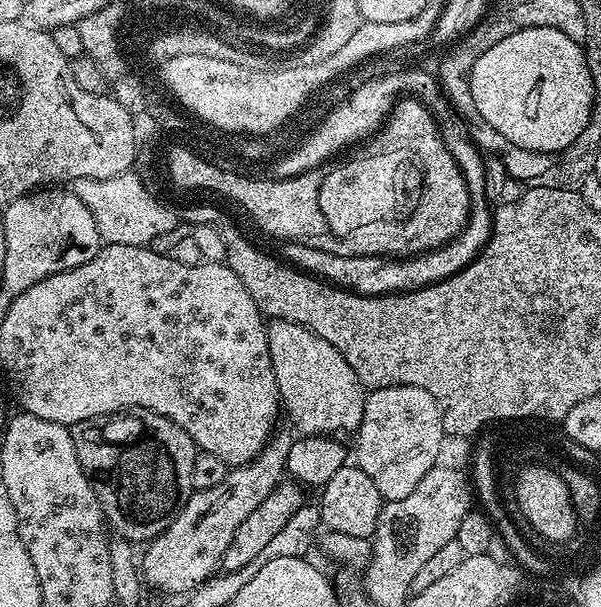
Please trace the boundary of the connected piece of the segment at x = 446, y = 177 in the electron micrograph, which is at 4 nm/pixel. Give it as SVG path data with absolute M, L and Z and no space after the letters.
M402 97L394 106L389 118L384 122L384 126L379 131L381 146L385 148L396 148L408 152L421 167L423 175L423 185L421 188L421 198L417 201L417 207L399 222L388 222L387 220L375 220L371 224L363 224L355 228L355 232L346 234L327 233L323 236L311 236L307 240L307 245L316 250L327 252L331 256L375 256L376 258L413 258L416 254L425 254L429 250L438 250L443 244L450 242L452 238L457 238L459 232L469 222L469 193L467 192L467 180L463 180L463 172L459 164L455 164L455 156L443 144L443 140L437 131L435 120L431 112L423 103L414 97Z

